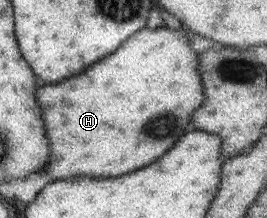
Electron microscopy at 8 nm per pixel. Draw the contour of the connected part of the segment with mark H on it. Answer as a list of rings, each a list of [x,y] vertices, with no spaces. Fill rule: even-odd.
[[[142,29],[132,35],[118,51],[88,67],[84,73],[64,83],[44,85],[36,91],[38,105],[50,141],[48,165],[40,171],[52,181],[72,177],[118,177],[138,167],[146,167],[162,157],[190,123],[190,115],[204,101],[198,73],[198,53],[190,45],[195,37],[186,37],[174,29]]]

